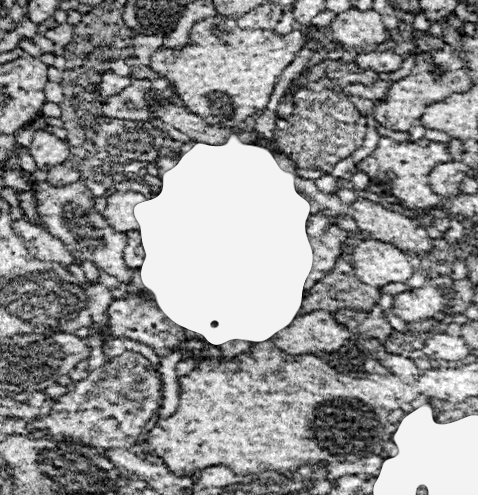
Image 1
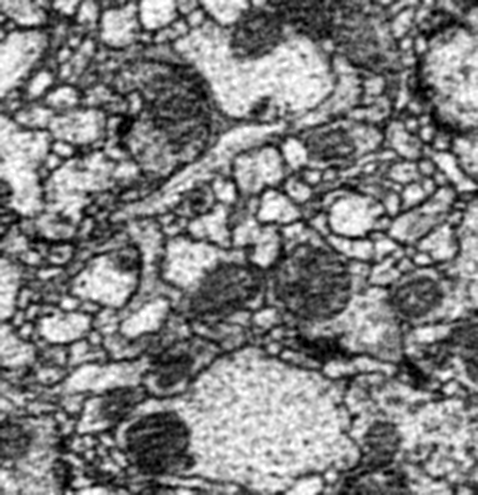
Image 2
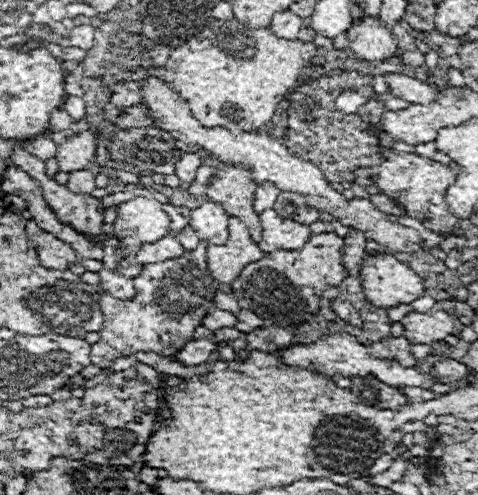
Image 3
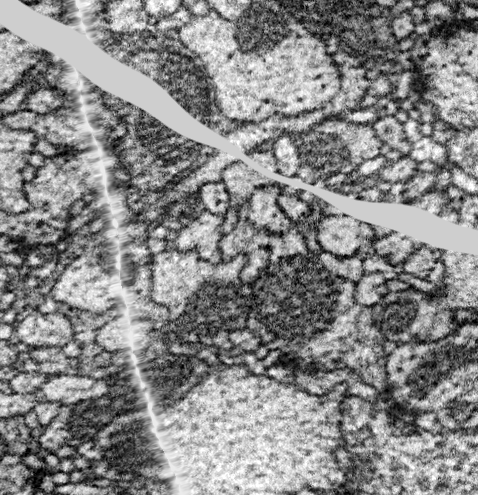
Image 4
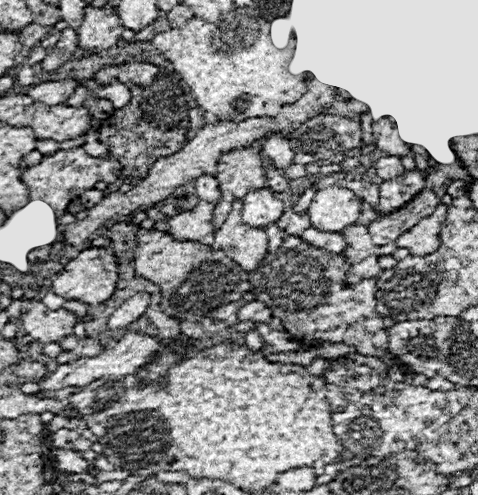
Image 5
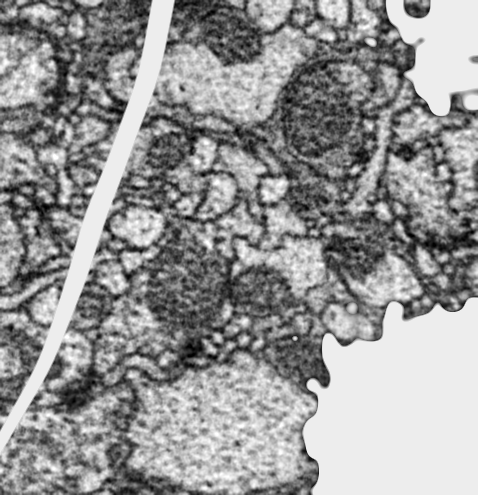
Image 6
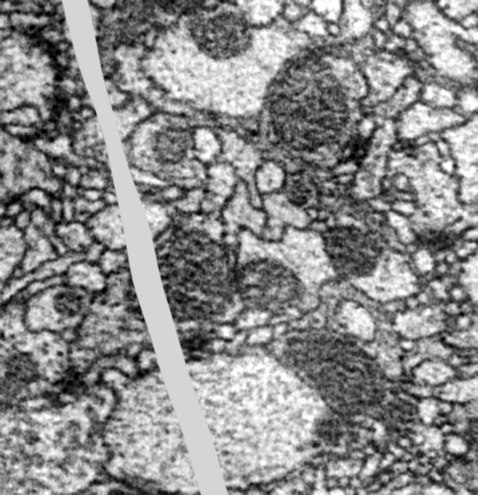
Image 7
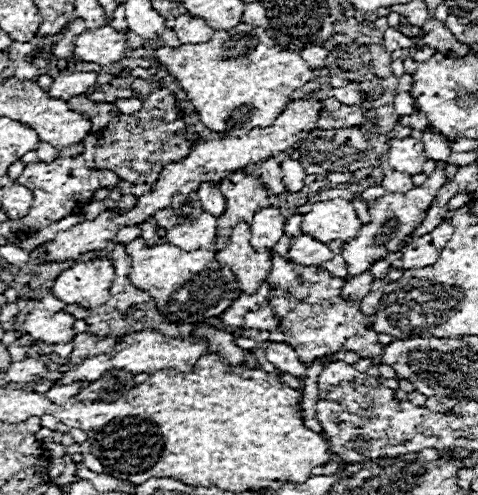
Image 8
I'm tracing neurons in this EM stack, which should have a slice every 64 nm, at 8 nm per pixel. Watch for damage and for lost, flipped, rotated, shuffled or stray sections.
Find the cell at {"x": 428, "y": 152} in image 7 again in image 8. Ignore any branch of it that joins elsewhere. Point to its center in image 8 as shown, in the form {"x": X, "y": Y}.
{"x": 58, "y": 188}

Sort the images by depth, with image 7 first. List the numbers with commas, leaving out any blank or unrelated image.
7, 6, 4, 2, 5, 3, 8, 1

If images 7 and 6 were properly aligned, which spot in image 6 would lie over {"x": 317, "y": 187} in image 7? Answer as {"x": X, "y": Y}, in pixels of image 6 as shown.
{"x": 320, "y": 193}

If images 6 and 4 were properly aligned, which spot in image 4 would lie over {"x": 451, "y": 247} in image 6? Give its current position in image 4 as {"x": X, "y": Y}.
{"x": 25, "y": 249}

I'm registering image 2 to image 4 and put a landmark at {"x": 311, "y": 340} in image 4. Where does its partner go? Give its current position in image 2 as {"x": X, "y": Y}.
{"x": 327, "y": 321}

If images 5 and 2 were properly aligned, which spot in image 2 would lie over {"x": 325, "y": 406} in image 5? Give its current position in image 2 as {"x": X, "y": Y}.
{"x": 340, "y": 412}

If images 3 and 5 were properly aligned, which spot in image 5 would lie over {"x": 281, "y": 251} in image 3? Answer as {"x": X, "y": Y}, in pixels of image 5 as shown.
{"x": 192, "y": 245}

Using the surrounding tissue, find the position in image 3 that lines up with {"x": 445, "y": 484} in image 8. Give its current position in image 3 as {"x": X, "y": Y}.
{"x": 32, "y": 484}

